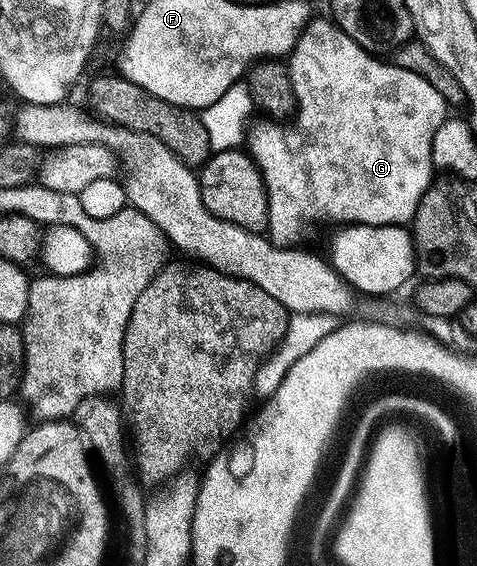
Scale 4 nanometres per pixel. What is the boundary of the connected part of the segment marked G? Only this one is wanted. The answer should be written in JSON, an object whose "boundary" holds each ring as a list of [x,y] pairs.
{"boundary":[[[314,17],[299,36],[295,48],[287,56],[289,79],[295,88],[295,100],[297,101],[297,112],[291,124],[286,124],[281,120],[263,120],[265,122],[259,123],[258,126],[256,123],[252,127],[247,138],[247,153],[255,160],[255,164],[265,181],[267,208],[269,209],[267,237],[273,245],[282,248],[292,247],[296,243],[293,241],[300,236],[301,229],[308,222],[321,222],[324,218],[329,222],[337,222],[336,224],[405,226],[412,223],[419,200],[423,196],[423,192],[427,192],[431,181],[429,170],[434,169],[431,144],[435,140],[435,132],[439,132],[439,124],[443,124],[447,117],[447,104],[443,100],[443,96],[439,96],[439,92],[435,92],[435,88],[431,88],[431,84],[427,84],[427,80],[423,80],[423,76],[419,76],[415,72],[407,72],[407,68],[394,66],[389,60],[380,62],[377,59],[380,57],[364,50],[358,42],[351,40],[351,36],[347,36],[338,28],[336,22],[328,17],[325,18]]]}

